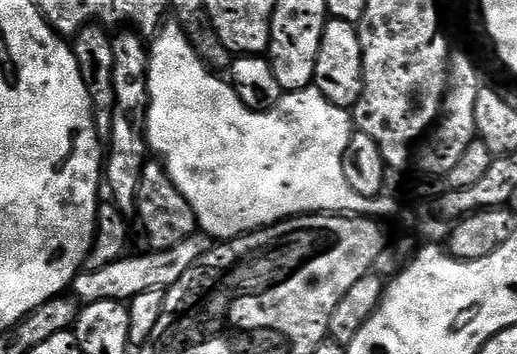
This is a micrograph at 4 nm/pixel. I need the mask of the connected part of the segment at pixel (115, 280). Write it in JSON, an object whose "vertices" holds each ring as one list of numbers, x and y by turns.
{"vertices":[[195,233,180,241,180,245,172,245,172,249,150,249,147,250,147,255,126,253,111,263,102,263,100,269,83,269,74,278,73,298,79,304,85,305,96,301,129,301,140,297,140,293,148,293,148,289,166,291,172,285,176,285,176,281,180,281,180,277,184,277,184,273,188,273,188,269,192,269,211,246,211,240,207,236]]}

